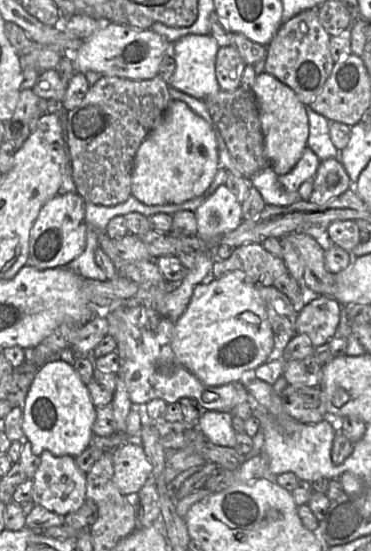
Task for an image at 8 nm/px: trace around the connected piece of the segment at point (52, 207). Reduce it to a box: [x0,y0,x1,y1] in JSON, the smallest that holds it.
[27,193,87,270]

